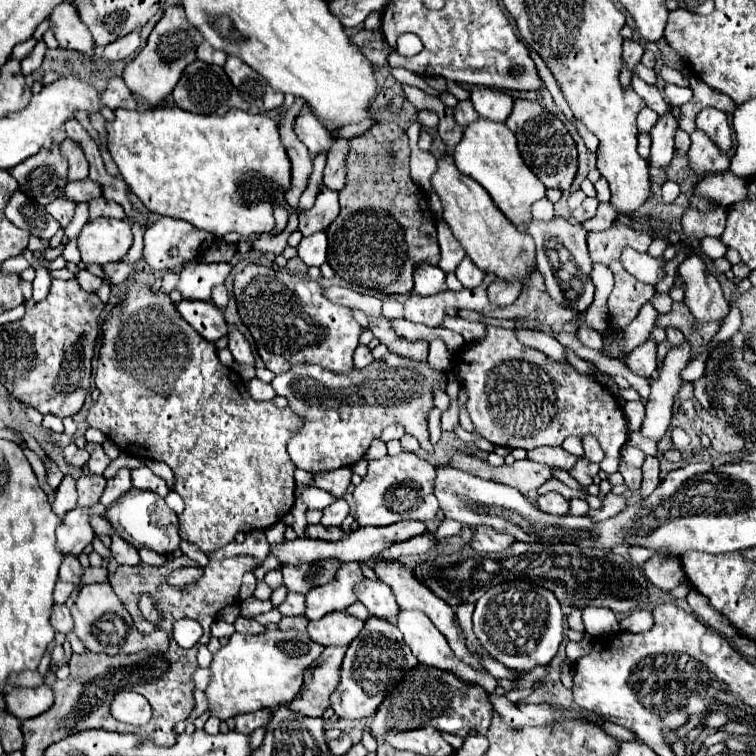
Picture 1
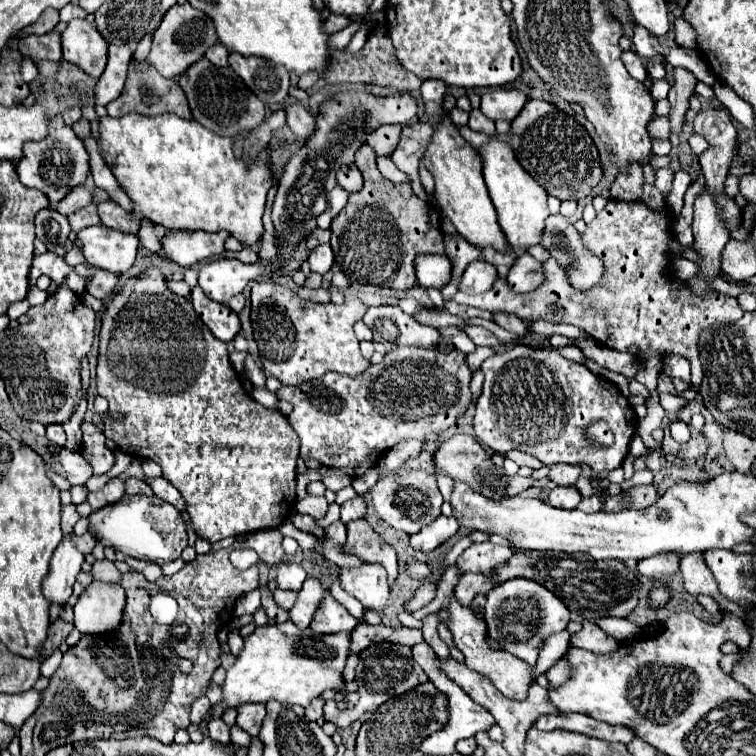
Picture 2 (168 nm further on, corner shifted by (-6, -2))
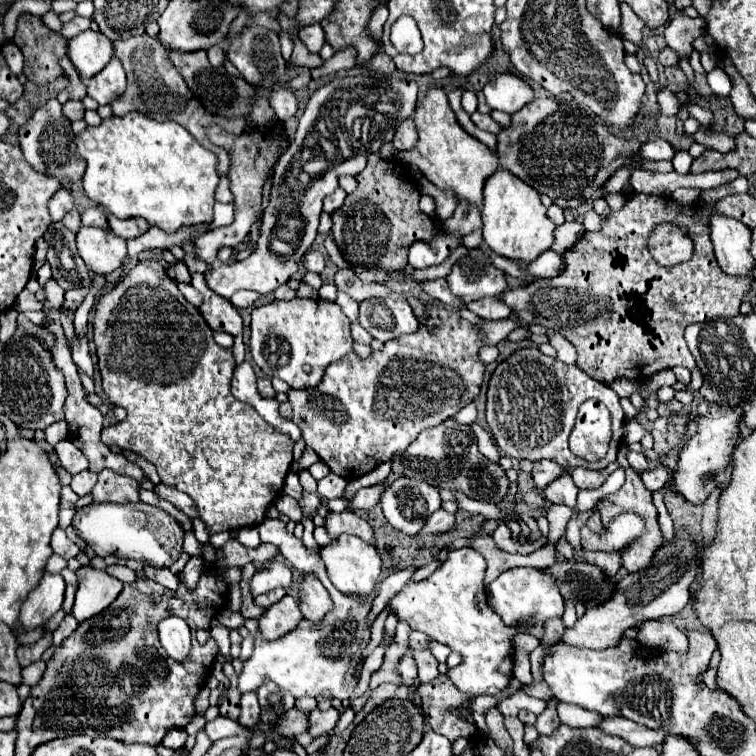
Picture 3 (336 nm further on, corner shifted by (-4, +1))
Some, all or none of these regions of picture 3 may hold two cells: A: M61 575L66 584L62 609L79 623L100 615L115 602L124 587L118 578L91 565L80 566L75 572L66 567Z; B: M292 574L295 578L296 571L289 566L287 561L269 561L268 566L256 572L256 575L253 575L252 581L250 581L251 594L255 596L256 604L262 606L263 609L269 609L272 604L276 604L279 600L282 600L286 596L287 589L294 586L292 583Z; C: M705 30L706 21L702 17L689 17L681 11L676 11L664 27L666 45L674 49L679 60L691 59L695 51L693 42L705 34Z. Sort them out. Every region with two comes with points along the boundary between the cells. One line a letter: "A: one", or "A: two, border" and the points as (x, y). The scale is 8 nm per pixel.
A: two, border (75, 572), (77, 585), (71, 612)
B: two, border (286, 589), (278, 586), (255, 596)
C: one

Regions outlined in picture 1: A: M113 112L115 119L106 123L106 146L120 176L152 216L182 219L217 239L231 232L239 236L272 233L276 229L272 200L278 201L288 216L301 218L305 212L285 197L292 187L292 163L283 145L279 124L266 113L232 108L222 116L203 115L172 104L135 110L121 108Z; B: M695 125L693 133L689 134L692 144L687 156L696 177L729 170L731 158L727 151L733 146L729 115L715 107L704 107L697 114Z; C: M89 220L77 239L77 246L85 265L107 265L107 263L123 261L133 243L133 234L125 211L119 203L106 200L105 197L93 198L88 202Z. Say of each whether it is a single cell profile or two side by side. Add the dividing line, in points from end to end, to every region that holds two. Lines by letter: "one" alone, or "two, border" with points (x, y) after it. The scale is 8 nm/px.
A: one
B: two, border (696, 128), (704, 131), (726, 152)
C: two, border (124, 218), (97, 216), (93, 220), (89, 220)

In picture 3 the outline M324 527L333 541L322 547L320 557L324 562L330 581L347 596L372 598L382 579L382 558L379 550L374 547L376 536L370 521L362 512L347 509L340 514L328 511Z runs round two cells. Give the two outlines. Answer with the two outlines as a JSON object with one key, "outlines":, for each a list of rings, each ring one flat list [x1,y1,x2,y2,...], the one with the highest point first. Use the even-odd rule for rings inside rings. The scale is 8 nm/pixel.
{"outlines":[[[347,509,339,514,328,511,324,517,325,523,323,526,333,540,337,540,342,535,354,535,361,540,365,540,366,543,376,544,373,527,362,512]],[[342,535,326,547,322,547,320,557,324,562,330,581,347,596,372,598,382,579,382,558,379,550,371,543,366,543,358,536]]]}

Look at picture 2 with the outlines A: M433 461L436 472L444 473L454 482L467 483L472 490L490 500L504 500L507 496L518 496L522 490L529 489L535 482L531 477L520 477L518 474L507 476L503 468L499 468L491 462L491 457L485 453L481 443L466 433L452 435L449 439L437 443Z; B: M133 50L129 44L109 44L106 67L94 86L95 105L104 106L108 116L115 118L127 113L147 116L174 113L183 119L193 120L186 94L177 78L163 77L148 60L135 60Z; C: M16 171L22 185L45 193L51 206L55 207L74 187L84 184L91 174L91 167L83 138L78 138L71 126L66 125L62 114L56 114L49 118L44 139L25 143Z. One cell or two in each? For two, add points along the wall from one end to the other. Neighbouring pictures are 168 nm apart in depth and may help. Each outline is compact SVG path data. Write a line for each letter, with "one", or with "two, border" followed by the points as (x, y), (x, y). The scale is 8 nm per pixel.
A: one
B: two, border (133, 57), (128, 62), (124, 86), (120, 94), (106, 107)
C: one

